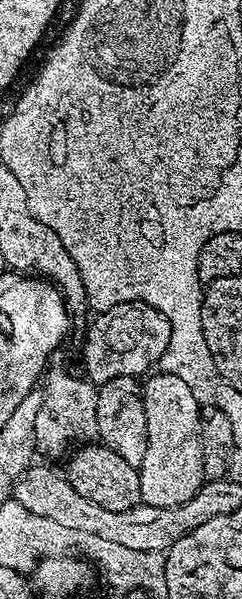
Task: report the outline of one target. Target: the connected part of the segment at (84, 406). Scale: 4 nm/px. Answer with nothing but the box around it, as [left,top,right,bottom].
[34,367,100,458]

